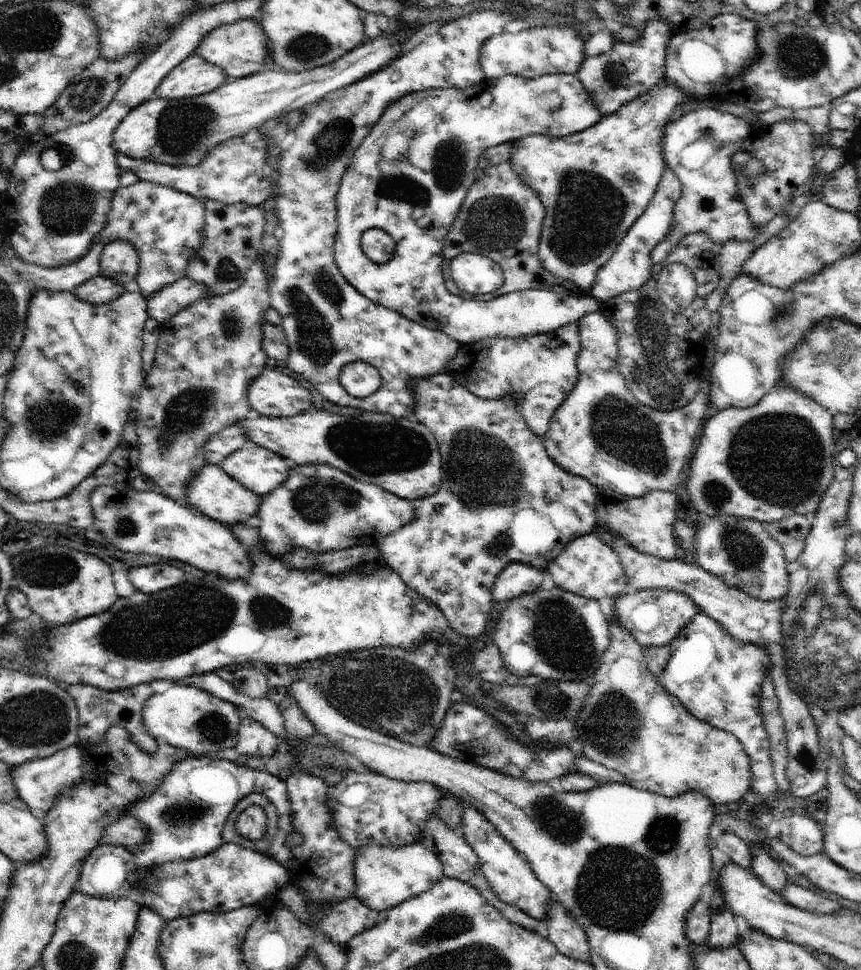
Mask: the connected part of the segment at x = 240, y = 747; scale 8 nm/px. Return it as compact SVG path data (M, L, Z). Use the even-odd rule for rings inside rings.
M244 718L238 729L234 750L238 756L272 756L279 743L278 736L274 736L262 722L256 718Z

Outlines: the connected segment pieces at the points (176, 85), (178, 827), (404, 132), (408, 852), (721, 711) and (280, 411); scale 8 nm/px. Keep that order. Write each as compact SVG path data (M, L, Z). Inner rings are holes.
M192 54L166 74L153 98L183 99L210 94L228 79L224 68L204 60L199 54Z
M189 755L172 766L164 782L154 790L154 794L134 802L126 810L128 817L136 818L150 830L148 842L132 850L136 855L139 878L148 876L148 870L152 871L154 866L162 866L172 860L194 860L212 854L222 845L222 830L230 812L245 796L258 792L263 792L279 812L278 832L267 856L288 867L288 862L297 855L296 850L290 849L286 844L288 836L296 832L292 826L286 781L278 775L236 766L228 759Z
M570 73L547 74L533 79L506 75L498 80L486 79L466 90L425 88L392 102L352 155L336 195L338 232L334 238L334 260L340 274L368 300L396 311L420 326L445 332L461 344L489 338L528 338L551 333L567 324L577 323L586 314L598 312L601 302L596 297L568 296L549 290L524 289L489 301L466 300L447 290L442 272L443 240L476 180L480 156L488 148L530 135L556 138L582 132L601 119L602 114L596 106L582 82ZM392 134L404 136L410 146L406 156L385 166L381 163L378 150ZM368 229L386 230L396 242L396 256L392 256L386 264L372 262L363 254L361 238Z
M422 842L404 846L362 846L356 849L354 858L354 878L356 878L356 897L368 908L378 912L398 906L426 890L430 890L444 872L438 856L422 846Z
M702 610L694 615L668 649L672 656L658 677L659 683L674 694L694 718L738 738L750 758L751 789L765 797L776 794L770 741L760 716L762 682L769 674L768 650L732 638L719 622Z
M279 369L266 370L252 380L248 404L267 417L293 417L314 410L310 387Z

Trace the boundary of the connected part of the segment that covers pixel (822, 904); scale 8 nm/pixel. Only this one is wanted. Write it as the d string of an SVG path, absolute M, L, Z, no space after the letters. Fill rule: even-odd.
M786 882L780 895L792 906L808 910L808 912L816 912L816 914L841 914L845 912L844 908L836 901L823 898L820 894L792 882Z

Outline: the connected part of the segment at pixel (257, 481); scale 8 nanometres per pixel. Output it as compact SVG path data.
M252 441L246 442L246 446L242 446L219 464L232 480L260 497L282 486L292 466L293 461Z

